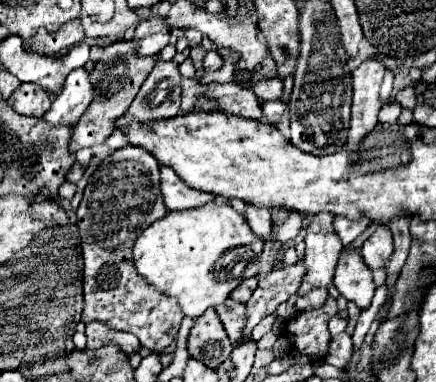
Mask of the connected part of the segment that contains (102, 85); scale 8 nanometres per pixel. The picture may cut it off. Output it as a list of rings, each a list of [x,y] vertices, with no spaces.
[[[114,42],[104,48],[102,60],[94,66],[90,72],[90,82],[96,88],[96,98],[90,102],[88,110],[80,116],[78,124],[72,126],[72,138],[70,138],[70,154],[76,154],[82,148],[94,148],[106,142],[106,138],[112,134],[116,120],[124,116],[126,108],[132,104],[134,96],[138,94],[144,78],[156,64],[156,58],[142,58],[134,54],[134,44],[132,42]]]

